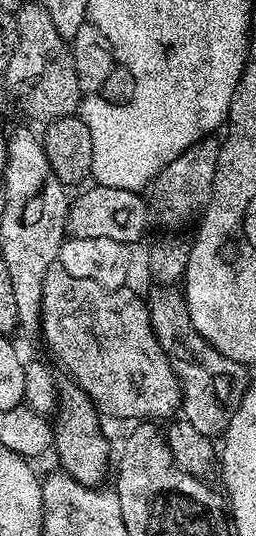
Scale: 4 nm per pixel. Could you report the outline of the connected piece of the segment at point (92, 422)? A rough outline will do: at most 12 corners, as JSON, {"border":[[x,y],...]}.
{"border":[[60,384],[53,427],[64,472],[88,487],[110,474],[102,416]]}

